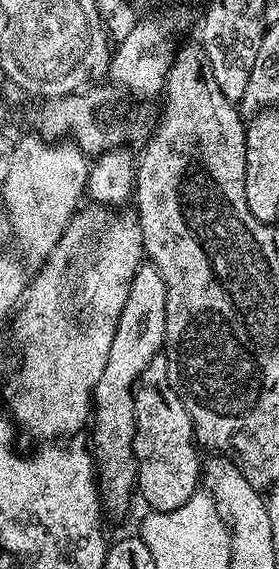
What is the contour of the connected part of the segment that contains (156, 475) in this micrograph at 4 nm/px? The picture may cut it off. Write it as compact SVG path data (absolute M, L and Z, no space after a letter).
M158 355L147 363L137 380L137 388L133 395L135 403L135 439L133 454L137 460L137 484L135 486L139 497L149 504L154 513L159 511L175 511L175 507L183 507L191 495L199 492L199 482L203 477L203 461L197 458L198 442L195 440L193 420L187 415L187 407L181 402L177 390L171 380L171 366L164 355Z

